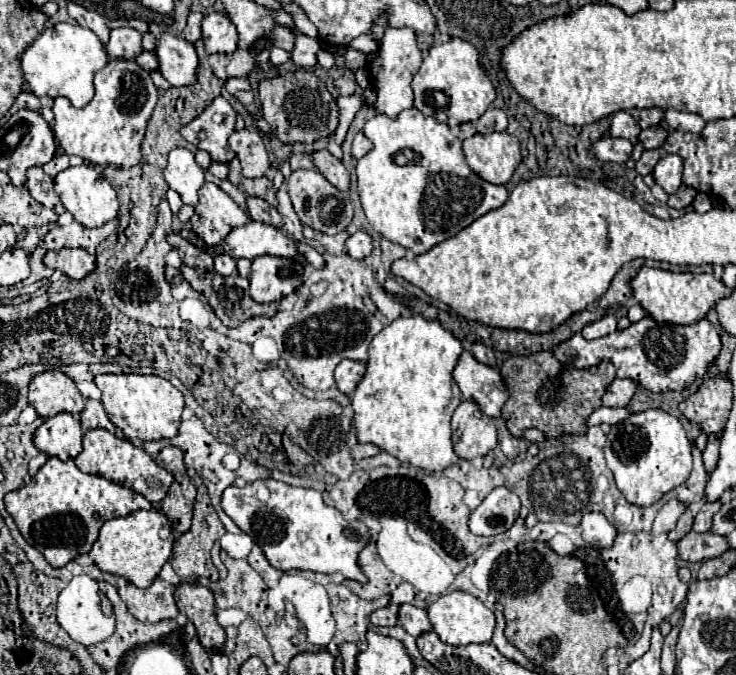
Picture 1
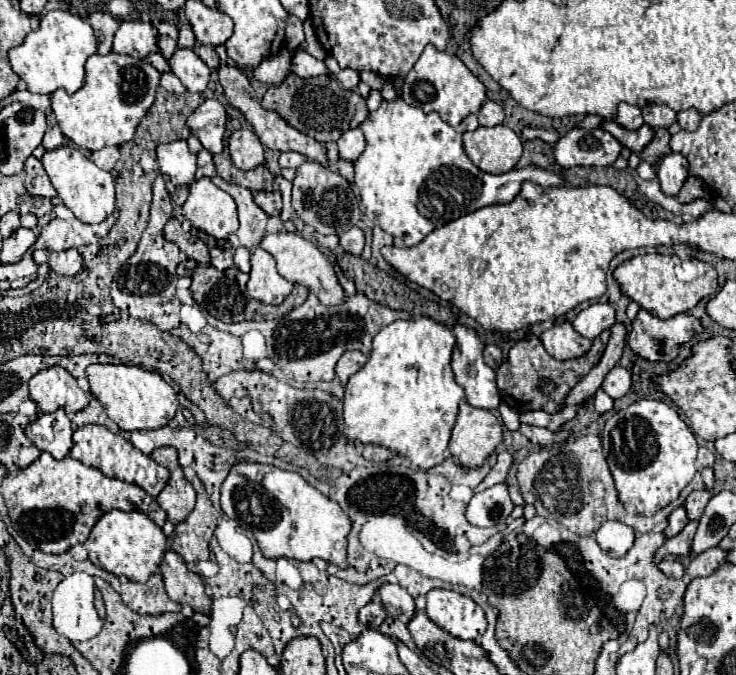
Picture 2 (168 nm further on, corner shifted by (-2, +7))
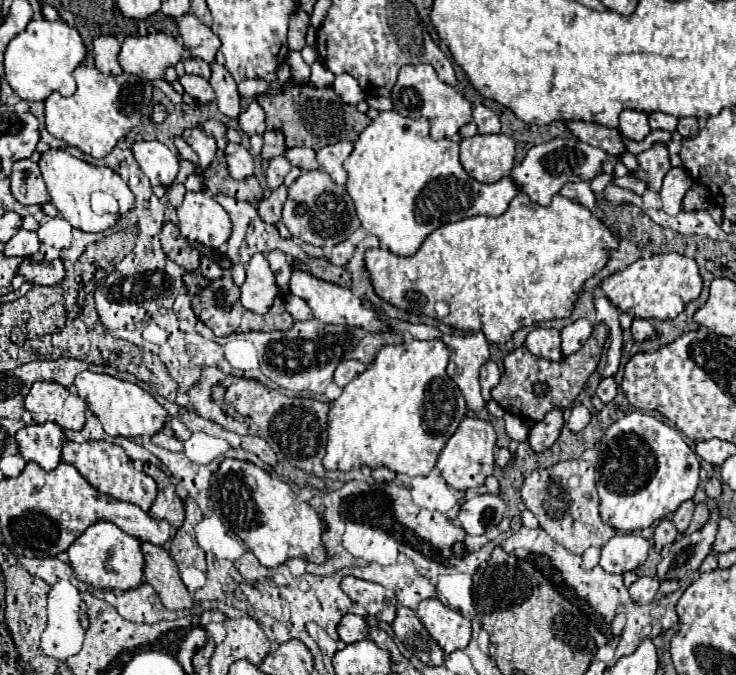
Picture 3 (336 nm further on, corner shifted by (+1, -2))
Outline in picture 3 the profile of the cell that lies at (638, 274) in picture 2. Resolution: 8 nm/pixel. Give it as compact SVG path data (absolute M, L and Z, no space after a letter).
M654 254L650 258L640 258L628 268L602 280L600 288L606 298L620 310L634 318L646 320L666 320L676 318L690 300L696 300L702 290L702 278L698 266L692 258L680 254Z

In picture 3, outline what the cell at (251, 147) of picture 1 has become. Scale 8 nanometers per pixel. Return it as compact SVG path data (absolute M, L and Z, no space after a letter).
M228 144L224 152L228 162L228 172L232 178L242 180L254 174L254 158L242 144Z

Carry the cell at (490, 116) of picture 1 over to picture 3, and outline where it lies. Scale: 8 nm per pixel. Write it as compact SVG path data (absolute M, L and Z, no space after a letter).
M478 104L478 106L474 108L472 116L474 116L474 122L476 122L480 134L500 132L500 120L498 120L498 114L492 112L490 108L486 108L484 104Z

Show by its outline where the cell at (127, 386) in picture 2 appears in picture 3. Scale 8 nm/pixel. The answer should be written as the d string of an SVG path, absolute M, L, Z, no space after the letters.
M84 370L76 376L74 382L78 396L86 402L88 410L102 422L104 432L108 436L154 436L162 430L168 412L154 400L154 396L146 390L142 390L138 384L124 382L118 378L112 378L108 374L94 374L90 370Z

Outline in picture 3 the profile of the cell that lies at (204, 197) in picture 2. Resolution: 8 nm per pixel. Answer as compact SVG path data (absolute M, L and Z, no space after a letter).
M186 192L184 202L176 208L176 212L180 234L190 242L218 248L232 232L228 214L206 192Z

